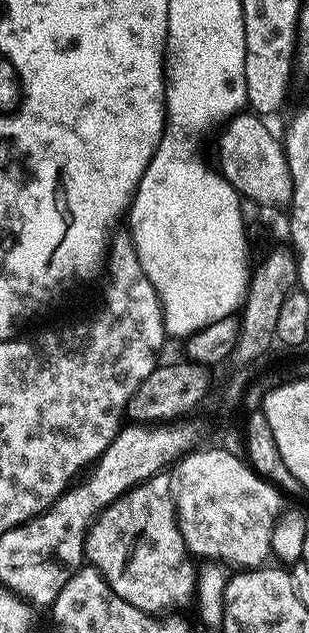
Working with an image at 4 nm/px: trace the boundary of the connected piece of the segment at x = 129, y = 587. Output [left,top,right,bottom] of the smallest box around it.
[84,471,198,616]

